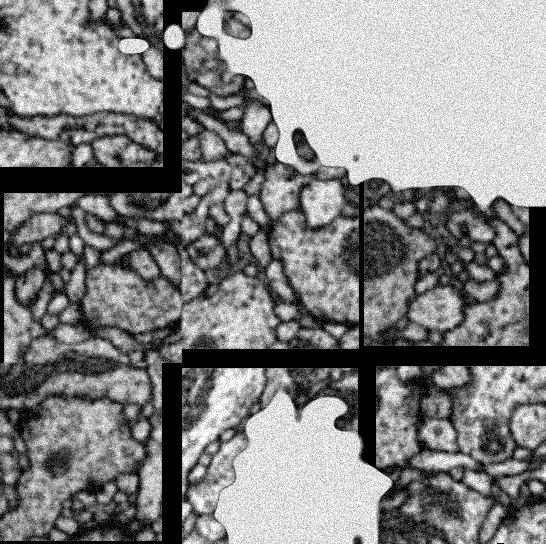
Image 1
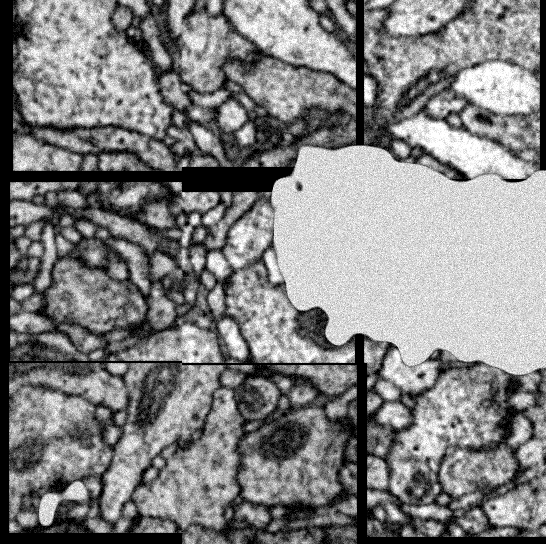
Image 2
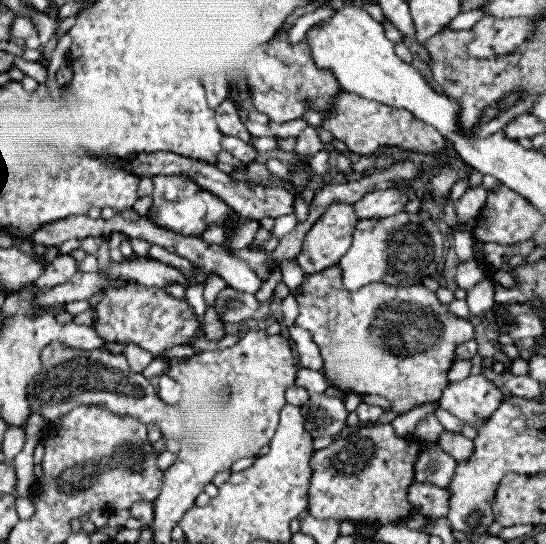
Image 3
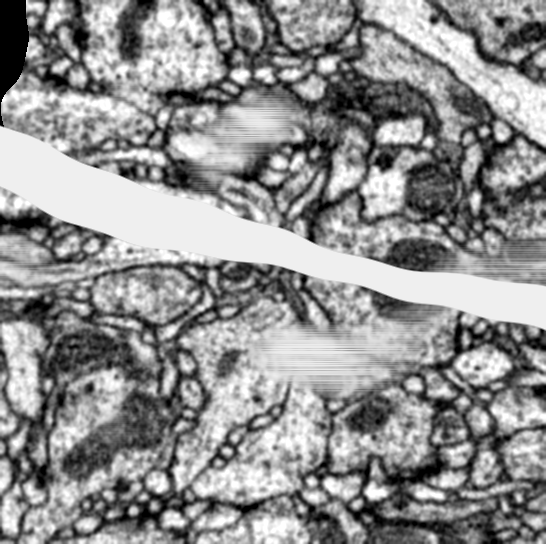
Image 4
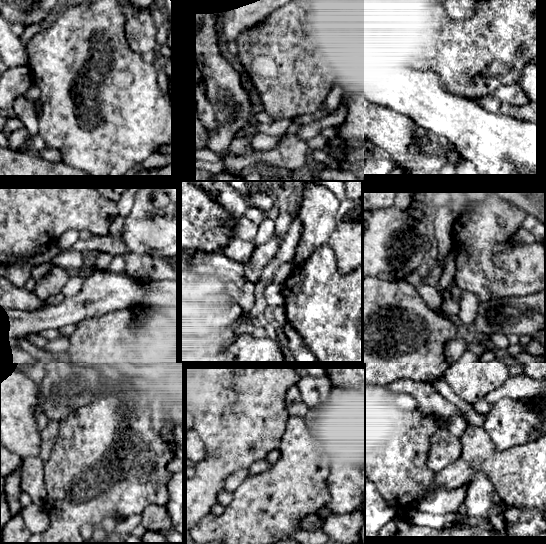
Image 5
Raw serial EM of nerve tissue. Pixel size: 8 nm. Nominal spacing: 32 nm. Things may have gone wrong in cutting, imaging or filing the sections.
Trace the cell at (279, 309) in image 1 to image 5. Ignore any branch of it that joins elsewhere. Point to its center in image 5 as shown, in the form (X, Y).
(315, 392)

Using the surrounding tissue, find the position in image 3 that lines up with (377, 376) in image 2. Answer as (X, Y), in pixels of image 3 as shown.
(435, 403)

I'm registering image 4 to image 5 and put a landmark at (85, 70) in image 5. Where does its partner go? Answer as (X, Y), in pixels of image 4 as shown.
(131, 6)

